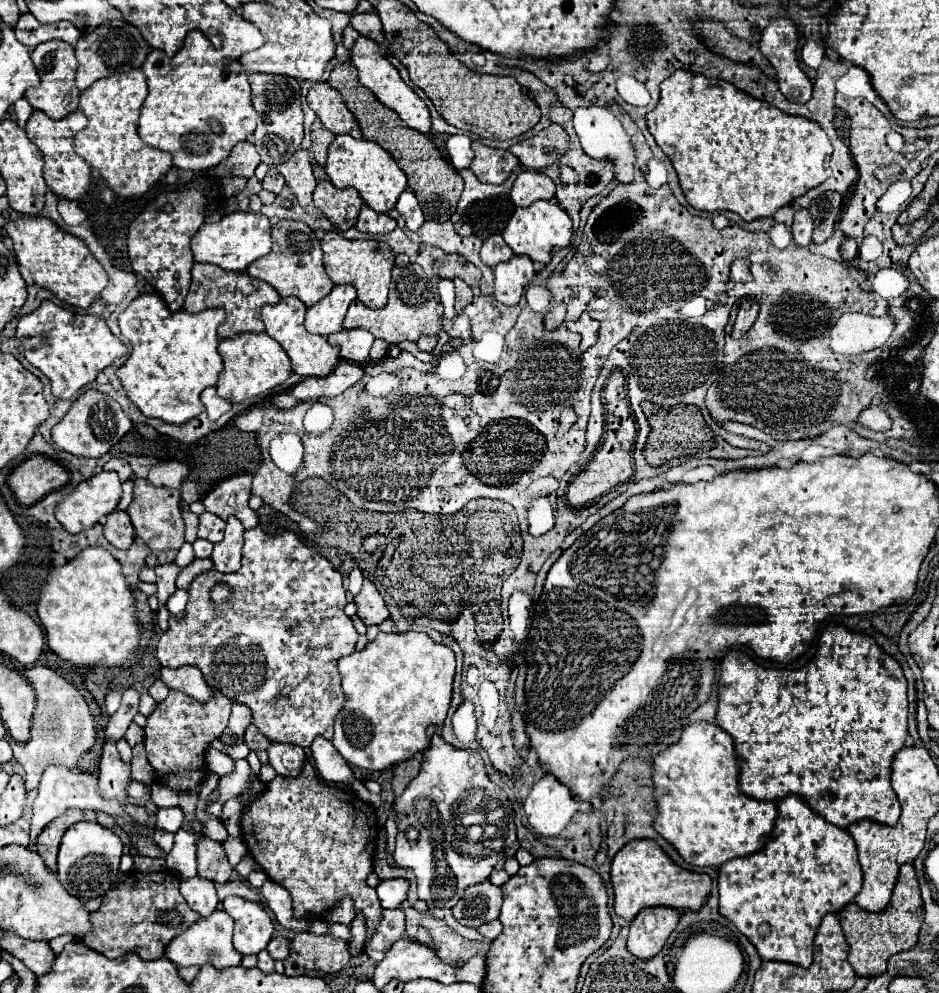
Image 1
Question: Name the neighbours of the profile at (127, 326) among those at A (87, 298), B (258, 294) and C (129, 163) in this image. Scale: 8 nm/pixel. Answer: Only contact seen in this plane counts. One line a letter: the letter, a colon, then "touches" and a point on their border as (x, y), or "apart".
A: apart
B: touches (208, 309)
C: apart

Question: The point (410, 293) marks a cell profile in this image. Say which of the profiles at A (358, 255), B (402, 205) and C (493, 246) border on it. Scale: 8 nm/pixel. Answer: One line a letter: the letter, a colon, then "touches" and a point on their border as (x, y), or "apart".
A: touches (387, 296)
B: apart
C: apart

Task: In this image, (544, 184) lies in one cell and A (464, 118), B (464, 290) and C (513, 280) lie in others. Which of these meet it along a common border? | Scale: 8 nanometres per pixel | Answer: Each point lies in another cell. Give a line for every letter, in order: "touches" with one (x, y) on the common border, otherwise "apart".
A: apart
B: apart
C: apart

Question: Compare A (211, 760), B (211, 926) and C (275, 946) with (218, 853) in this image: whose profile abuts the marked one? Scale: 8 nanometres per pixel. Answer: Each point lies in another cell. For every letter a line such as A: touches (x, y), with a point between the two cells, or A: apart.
A: apart
B: apart
C: apart

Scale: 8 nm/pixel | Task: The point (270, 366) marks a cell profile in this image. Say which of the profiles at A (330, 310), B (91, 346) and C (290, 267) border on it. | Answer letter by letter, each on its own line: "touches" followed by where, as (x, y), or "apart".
A: apart
B: apart
C: apart

